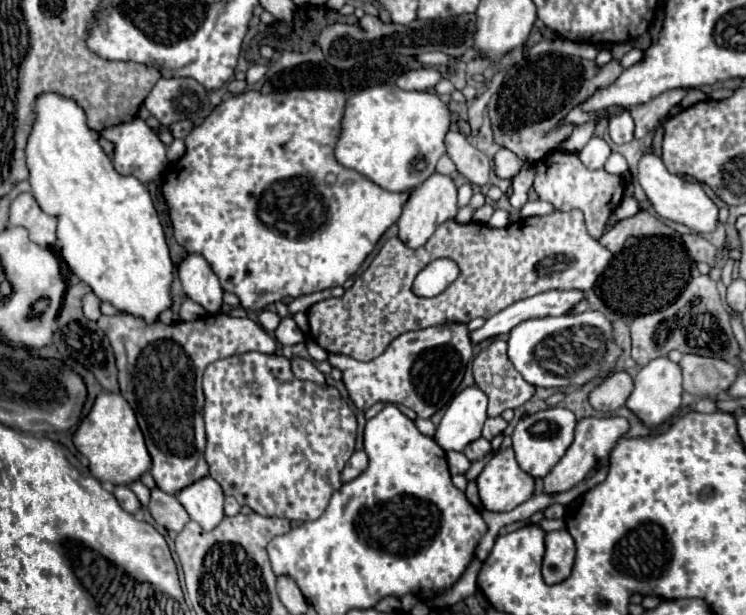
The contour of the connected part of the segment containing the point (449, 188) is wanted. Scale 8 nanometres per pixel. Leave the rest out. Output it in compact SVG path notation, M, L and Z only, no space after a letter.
M435 172L421 186L417 186L413 190L413 194L409 196L409 200L403 208L403 214L397 222L399 238L409 248L421 248L431 238L431 234L437 230L437 226L447 220L453 220L455 214L457 214L457 188L449 176Z

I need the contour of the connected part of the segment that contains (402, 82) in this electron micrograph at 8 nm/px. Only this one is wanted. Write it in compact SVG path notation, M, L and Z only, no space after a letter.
M417 68L405 72L397 78L397 86L403 90L431 90L441 80L439 70L435 68Z

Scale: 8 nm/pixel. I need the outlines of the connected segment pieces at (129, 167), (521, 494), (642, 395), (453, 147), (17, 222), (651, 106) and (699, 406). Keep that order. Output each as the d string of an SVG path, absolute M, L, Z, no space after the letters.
M135 118L131 122L107 128L99 132L101 138L107 138L115 146L113 154L113 166L119 174L131 174L139 182L149 184L153 180L161 178L161 172L167 168L167 158L165 158L165 144L159 140L159 136L145 124L143 118Z
M503 448L485 464L477 488L485 510L509 512L533 496L535 478L519 468L513 448Z
M667 356L653 358L635 376L635 390L627 400L627 408L633 410L647 426L659 426L665 418L677 412L677 408L681 406L681 394L683 394L683 388L681 388L679 364L671 362Z
M449 132L445 138L447 154L455 162L457 170L475 186L485 188L491 176L491 160L477 148L473 148L467 138L459 132Z
M23 192L11 202L9 222L11 222L11 226L27 228L29 238L39 246L53 246L55 244L57 220L53 216L47 216L39 208L39 204L35 202L31 192Z
M679 88L679 90L669 90L657 98L653 98L651 102L647 104L641 104L641 106L635 106L631 110L631 116L633 116L633 122L635 122L635 138L645 138L647 132L655 130L659 126L659 120L663 116L667 116L667 112L679 104L679 100L687 94L689 90L685 88Z
M701 398L701 400L697 400L697 404L693 406L693 410L701 412L701 414L711 414L711 412L719 412L719 408L717 408L715 400L711 400L711 398Z

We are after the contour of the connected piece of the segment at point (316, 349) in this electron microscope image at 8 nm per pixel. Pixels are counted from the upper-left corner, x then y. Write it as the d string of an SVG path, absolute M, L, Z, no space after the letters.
M314 340L307 343L307 350L310 358L313 358L315 362L323 362L323 360L327 360L327 356L329 356L329 352L323 350L319 344L315 344Z

